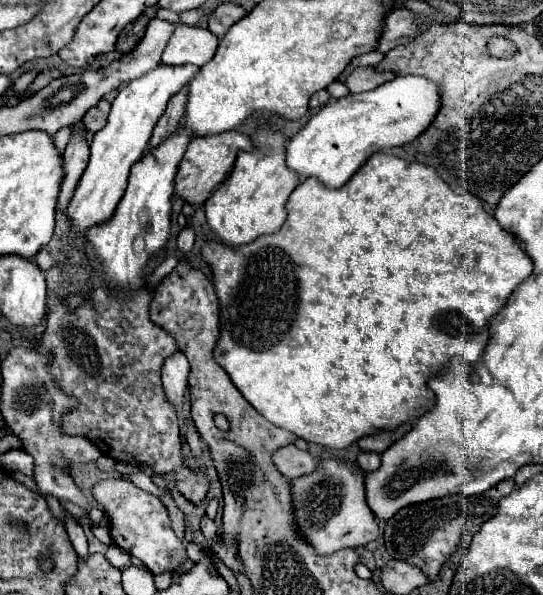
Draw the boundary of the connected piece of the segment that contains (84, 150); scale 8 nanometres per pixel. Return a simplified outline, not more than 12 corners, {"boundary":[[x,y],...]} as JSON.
{"boundary":[[73,126],[63,152],[63,182],[57,206],[67,206],[87,168],[89,144]]}

